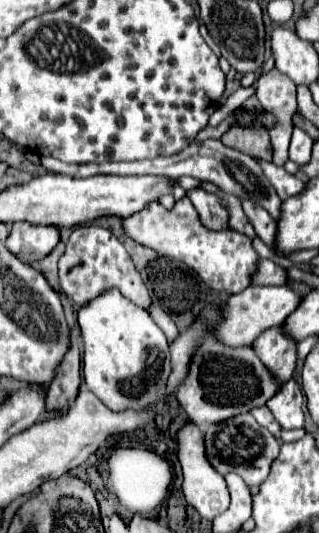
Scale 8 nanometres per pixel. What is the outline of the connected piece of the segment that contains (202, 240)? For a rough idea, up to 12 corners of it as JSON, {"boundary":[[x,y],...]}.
{"boundary":[[187,197],[121,223],[183,261],[213,291],[251,285],[257,253],[233,229],[207,229]]}

